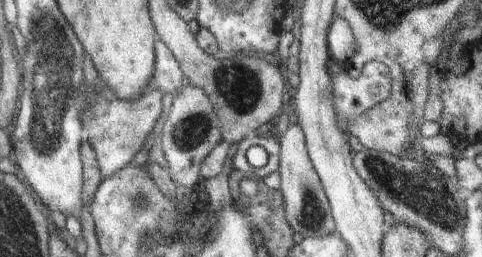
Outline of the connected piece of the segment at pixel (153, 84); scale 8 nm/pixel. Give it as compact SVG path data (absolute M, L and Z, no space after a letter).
M162 40L156 42L156 69L150 82L142 91L142 96L146 92L160 90L164 95L166 93L178 93L178 87L182 83L181 67L178 67L178 60L174 59L174 52Z

